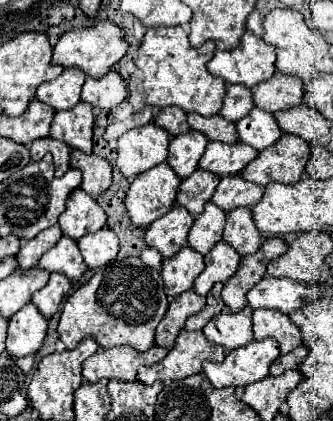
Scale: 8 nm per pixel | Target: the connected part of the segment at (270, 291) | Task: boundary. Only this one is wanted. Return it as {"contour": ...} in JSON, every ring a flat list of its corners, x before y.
{"contour":[[264,276,246,296,252,308,274,308,284,314,302,306,304,296,314,296,310,286,300,282,292,282,288,278,272,278]]}

